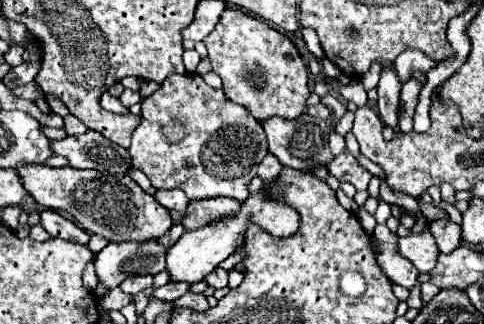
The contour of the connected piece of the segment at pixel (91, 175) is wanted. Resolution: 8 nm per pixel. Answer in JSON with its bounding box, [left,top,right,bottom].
[16,163,172,241]

